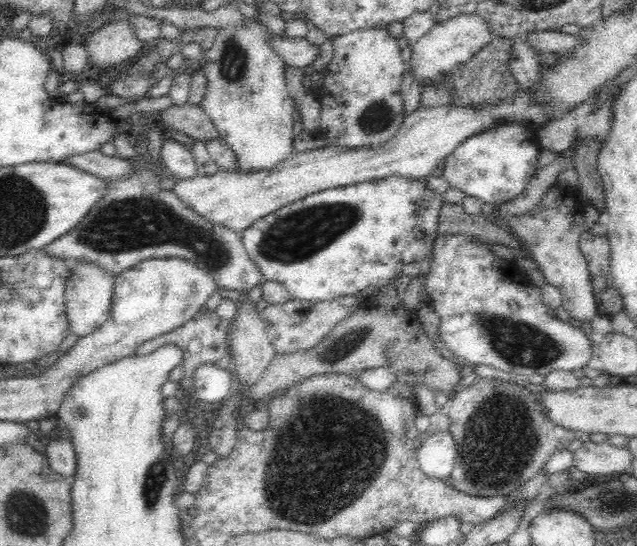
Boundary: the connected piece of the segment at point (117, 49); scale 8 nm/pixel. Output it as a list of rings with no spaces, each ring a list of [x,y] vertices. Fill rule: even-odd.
[[[116,19],[94,31],[92,36],[84,42],[88,53],[88,63],[101,68],[124,66],[137,58],[144,42],[136,39],[134,29]]]

